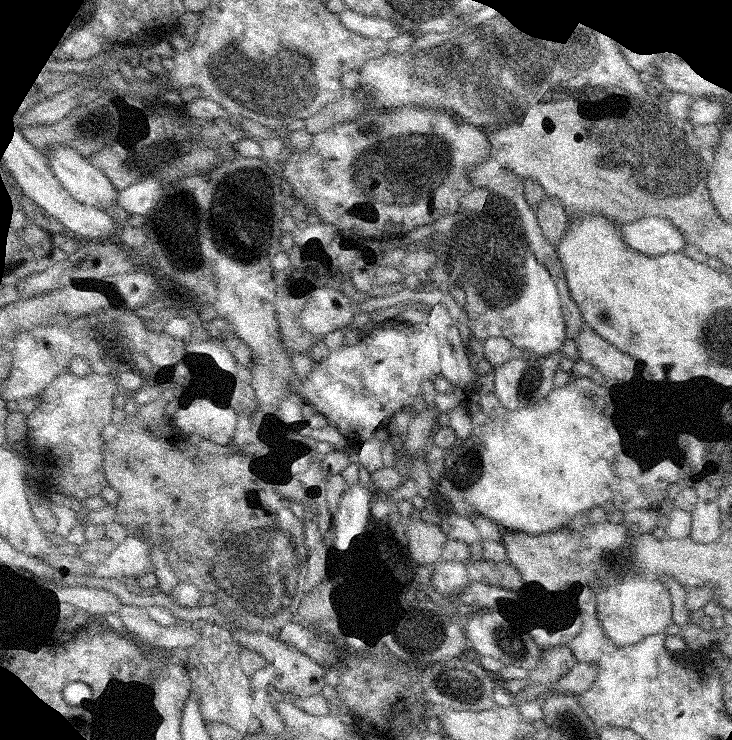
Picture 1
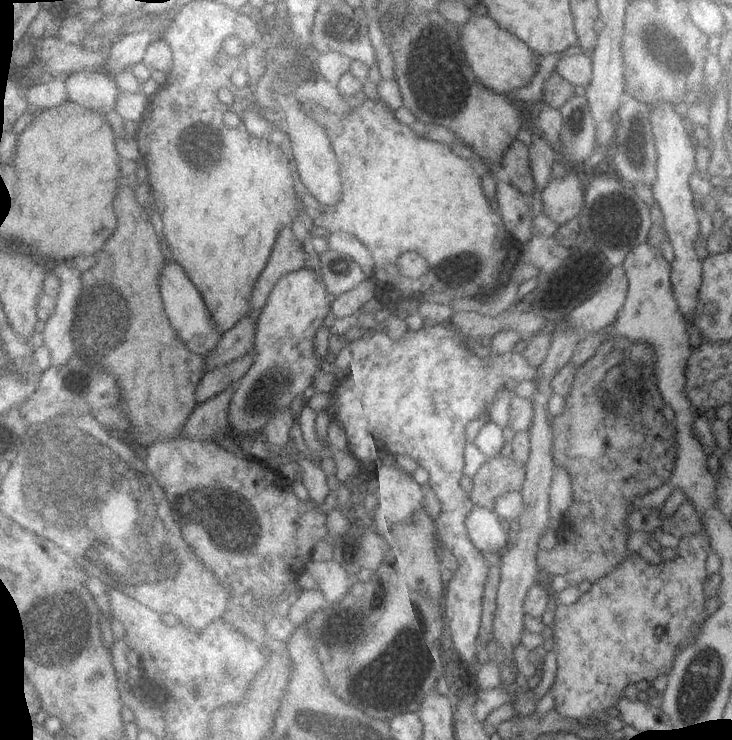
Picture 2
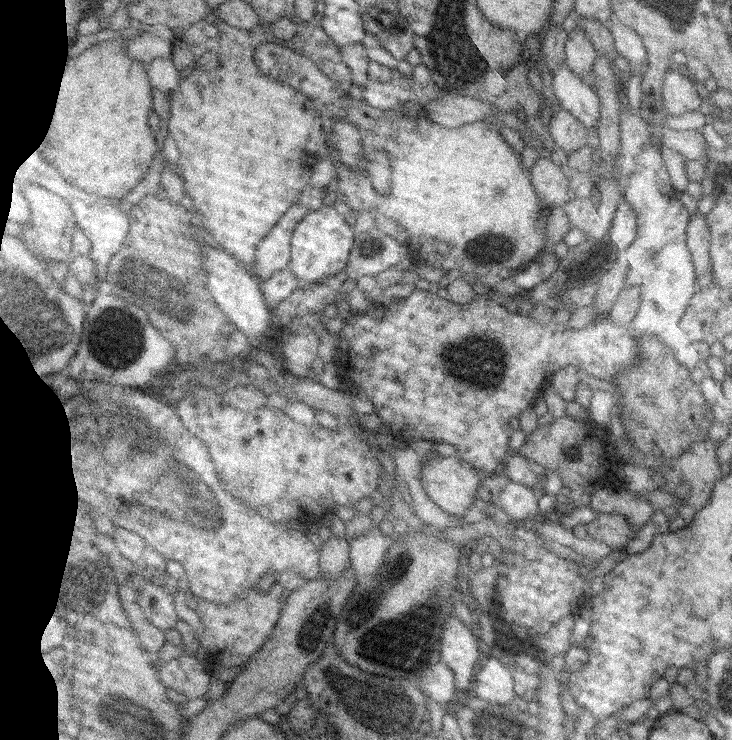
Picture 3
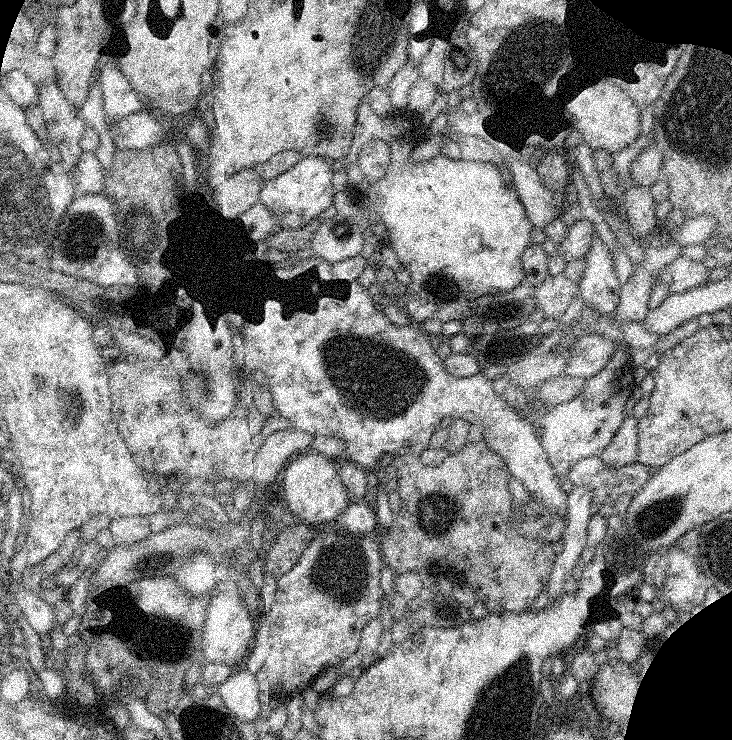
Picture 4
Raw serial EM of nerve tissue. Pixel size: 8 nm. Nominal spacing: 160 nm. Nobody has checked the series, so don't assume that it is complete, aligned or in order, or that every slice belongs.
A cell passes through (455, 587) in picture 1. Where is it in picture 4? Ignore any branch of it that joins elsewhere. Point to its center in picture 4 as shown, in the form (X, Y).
(574, 246)

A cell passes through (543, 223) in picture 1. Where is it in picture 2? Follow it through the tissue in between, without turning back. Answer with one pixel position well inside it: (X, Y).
(236, 344)

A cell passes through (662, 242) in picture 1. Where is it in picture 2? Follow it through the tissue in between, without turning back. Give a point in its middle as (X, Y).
(190, 317)

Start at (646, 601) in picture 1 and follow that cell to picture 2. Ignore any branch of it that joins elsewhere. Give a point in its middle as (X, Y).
(500, 62)

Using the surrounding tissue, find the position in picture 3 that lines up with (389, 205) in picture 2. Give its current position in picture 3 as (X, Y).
(418, 186)

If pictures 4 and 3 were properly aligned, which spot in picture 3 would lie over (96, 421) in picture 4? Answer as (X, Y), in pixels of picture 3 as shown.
(225, 491)

